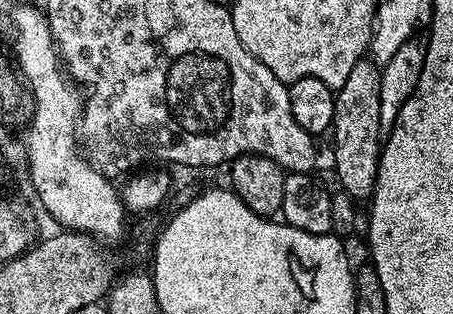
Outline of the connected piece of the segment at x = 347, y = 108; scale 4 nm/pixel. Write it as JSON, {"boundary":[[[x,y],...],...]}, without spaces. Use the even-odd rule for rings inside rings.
{"boundary":[[[361,60],[354,64],[350,76],[346,76],[346,84],[335,91],[334,120],[330,138],[340,142],[340,167],[336,170],[336,178],[340,186],[352,198],[371,199],[376,189],[376,173],[380,167],[382,137],[379,132],[381,115],[381,67],[371,60]]]}

